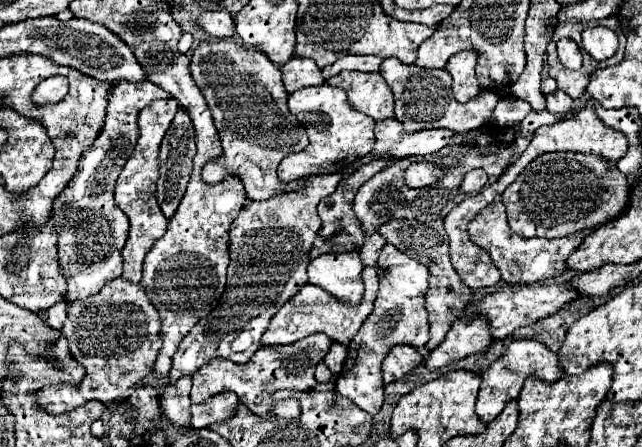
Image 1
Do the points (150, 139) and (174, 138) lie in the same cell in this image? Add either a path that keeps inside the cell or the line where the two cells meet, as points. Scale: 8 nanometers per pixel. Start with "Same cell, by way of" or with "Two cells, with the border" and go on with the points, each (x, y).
Two cells, with the border (167, 218), (163, 215), (156, 198), (156, 182), (160, 177), (158, 156), (163, 137), (169, 130), (180, 108)

